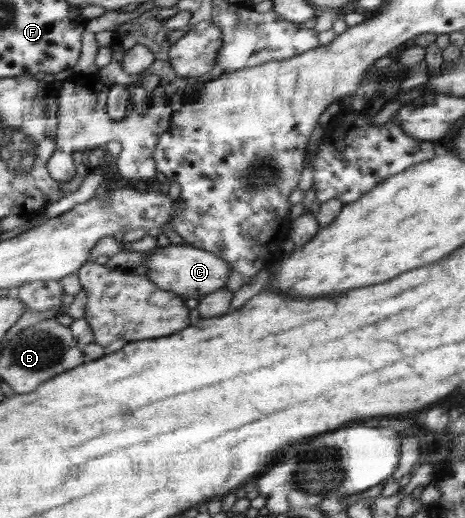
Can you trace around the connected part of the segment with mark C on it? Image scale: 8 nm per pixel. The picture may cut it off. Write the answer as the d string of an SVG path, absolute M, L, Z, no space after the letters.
M184 243L183 245L156 246L148 250L146 263L148 265L149 278L164 290L174 291L174 294L183 297L200 300L216 290L226 289L229 284L232 267L226 259L212 254L202 247L194 247Z

